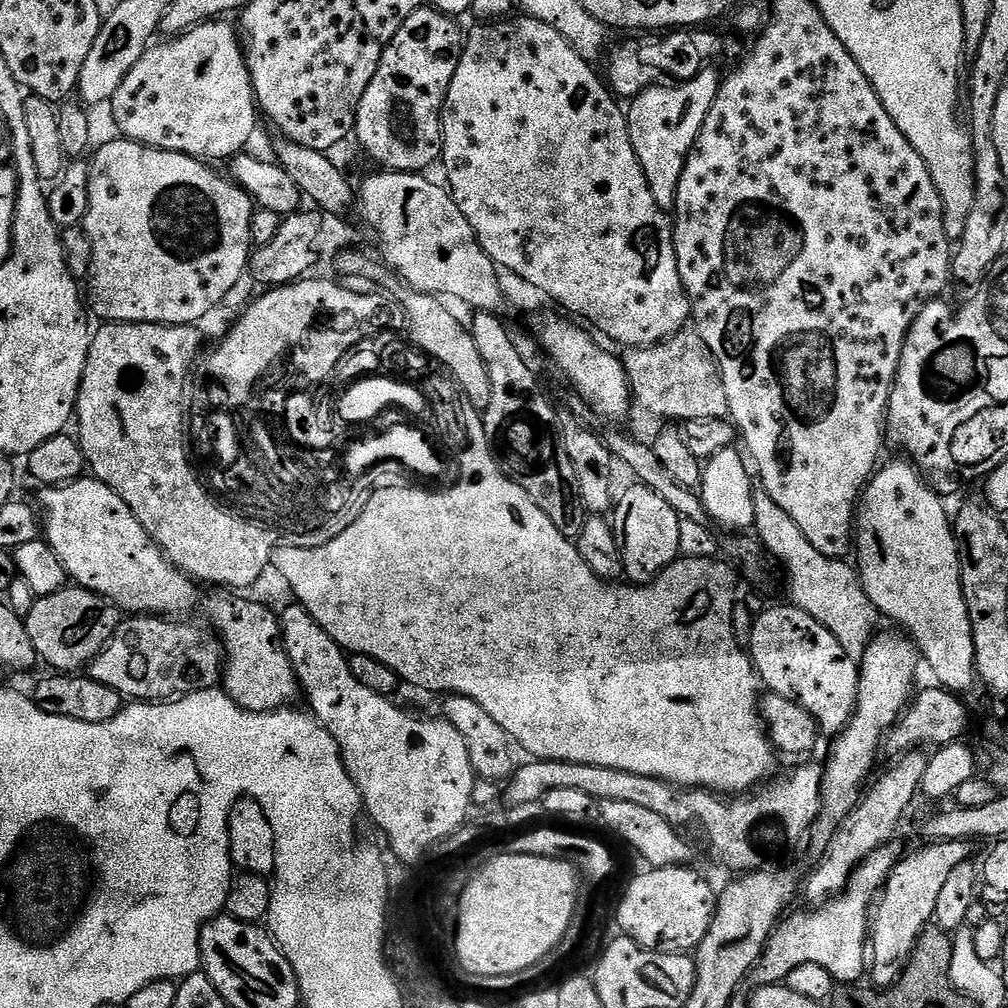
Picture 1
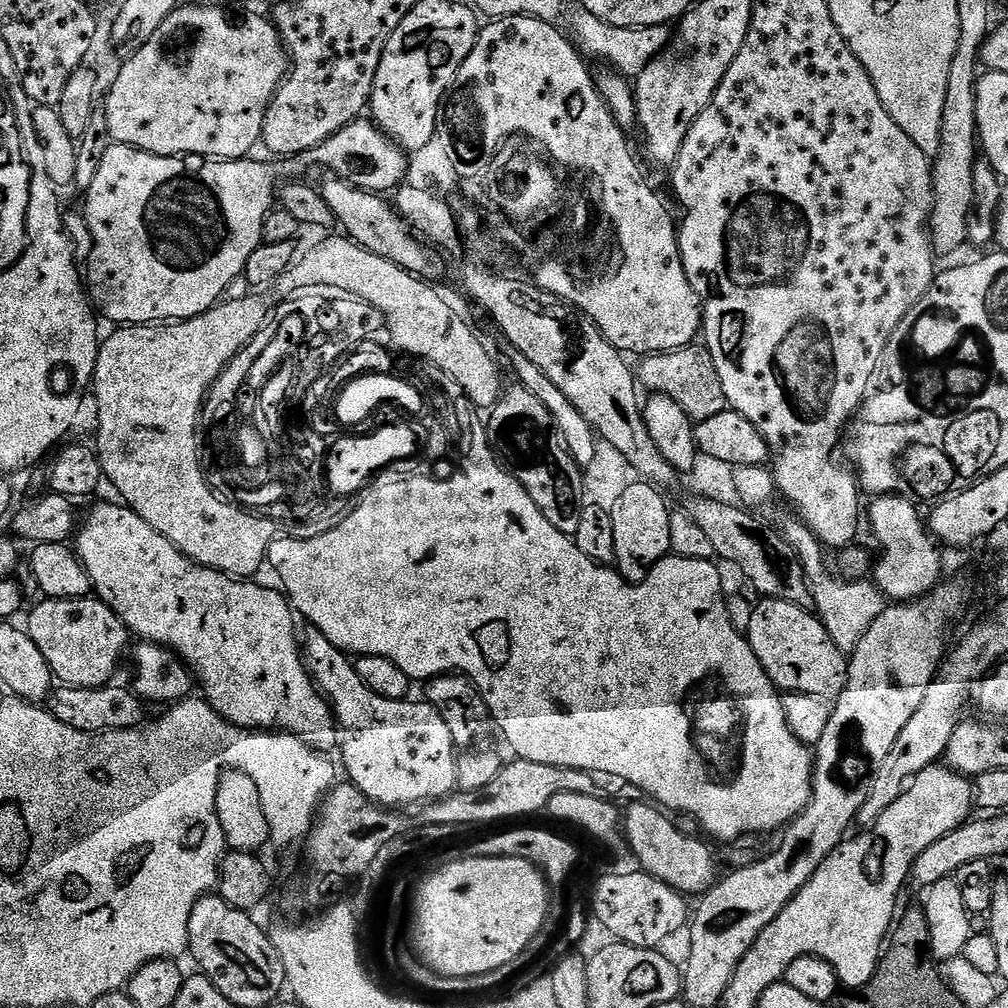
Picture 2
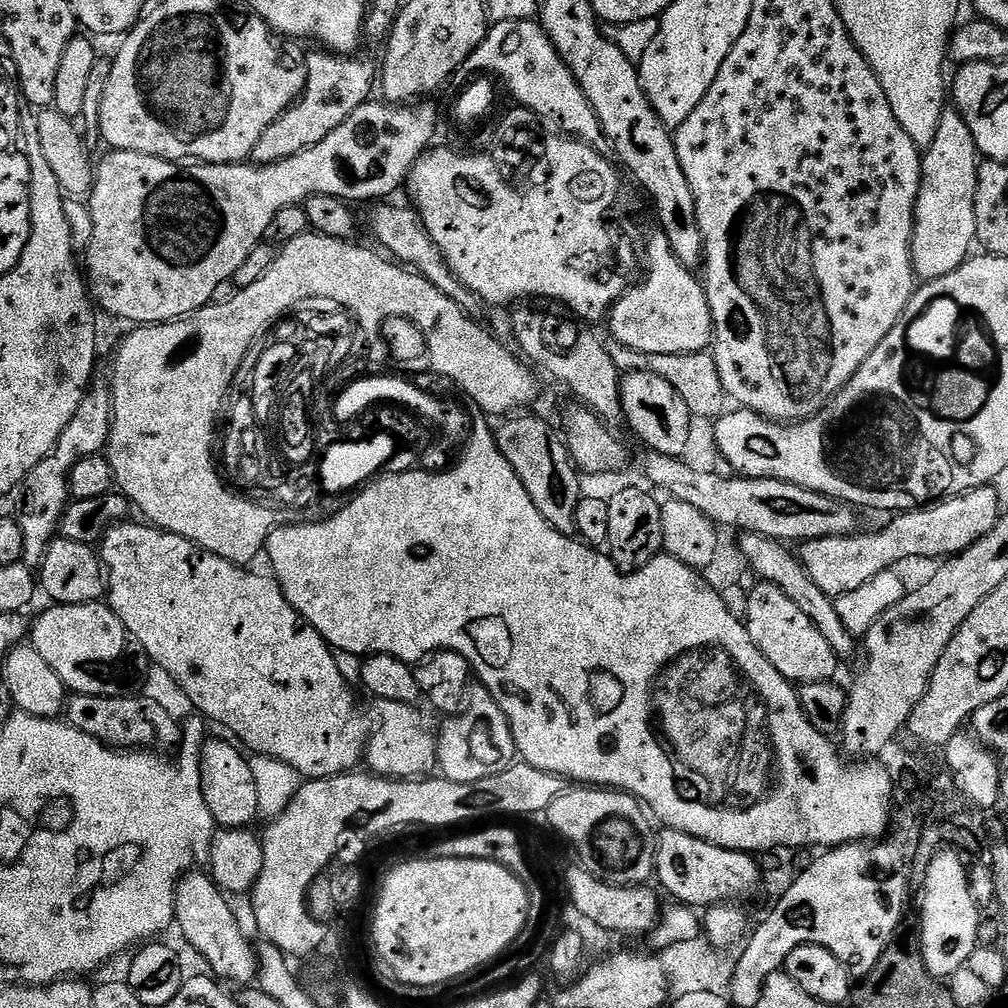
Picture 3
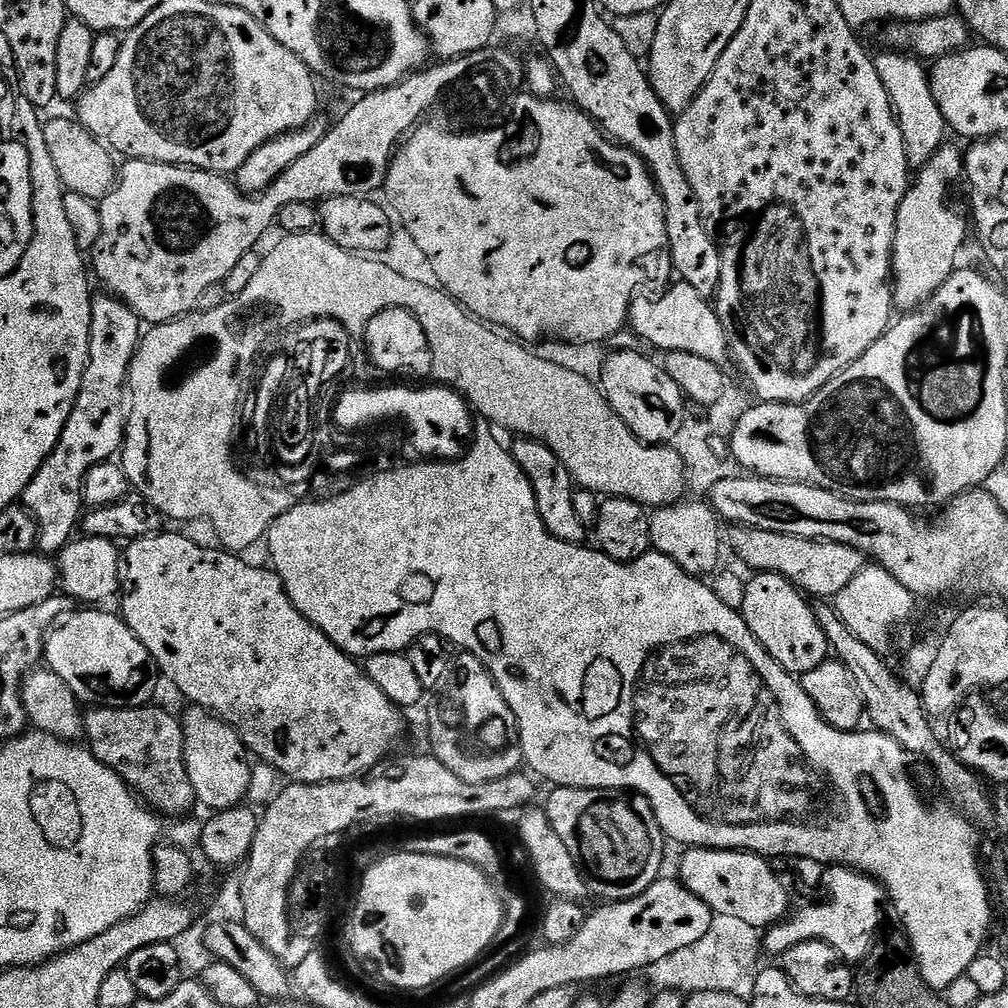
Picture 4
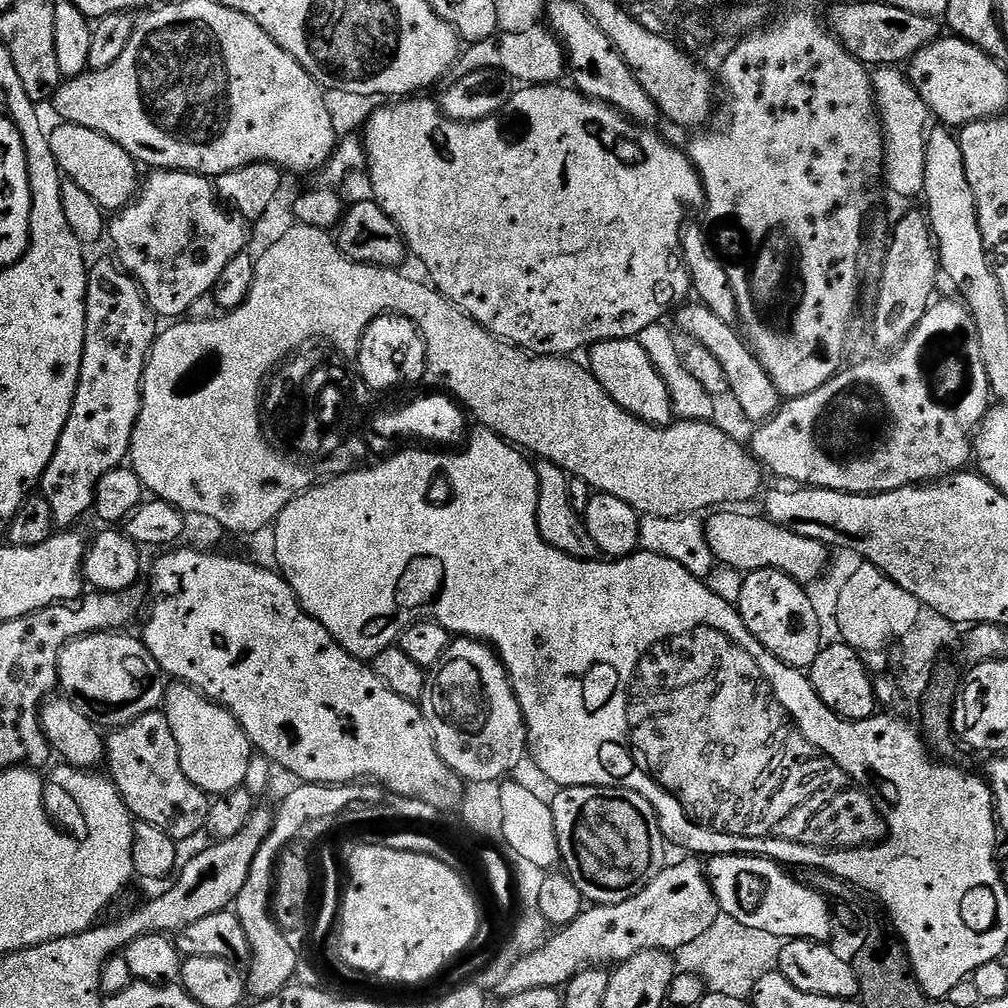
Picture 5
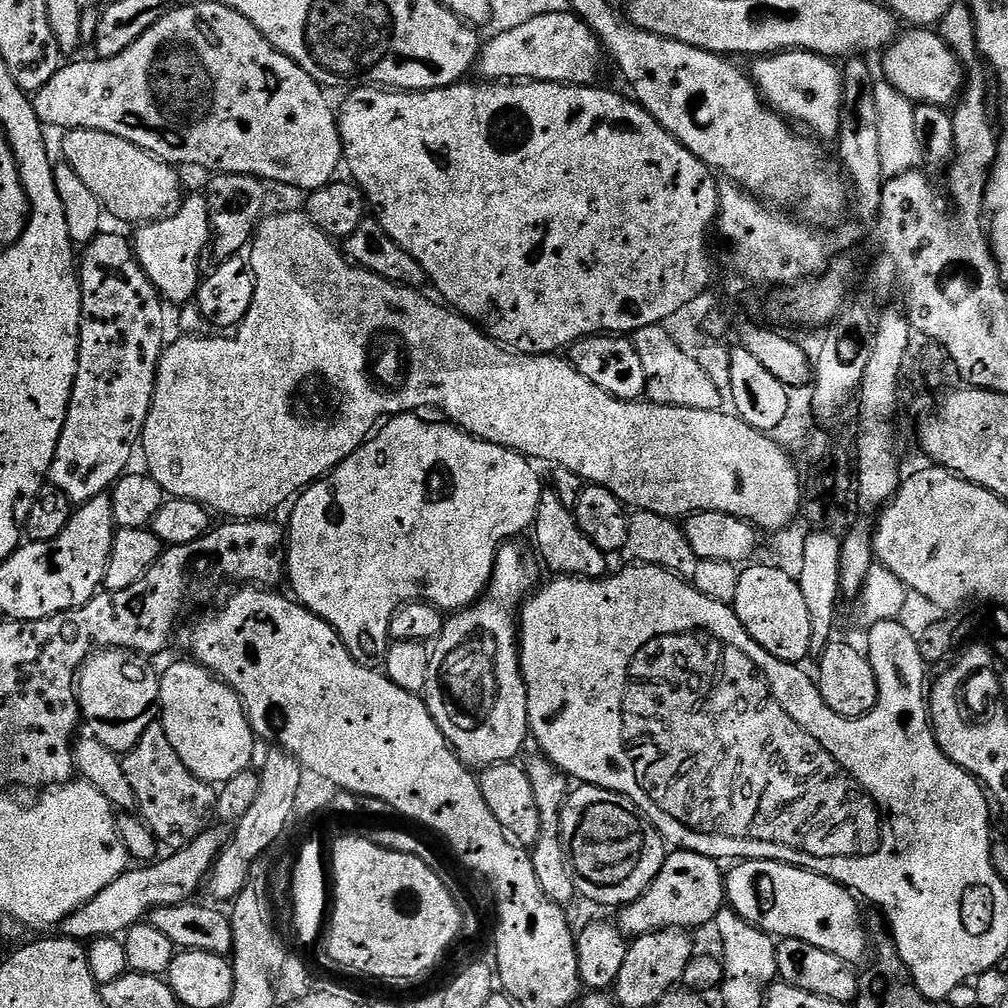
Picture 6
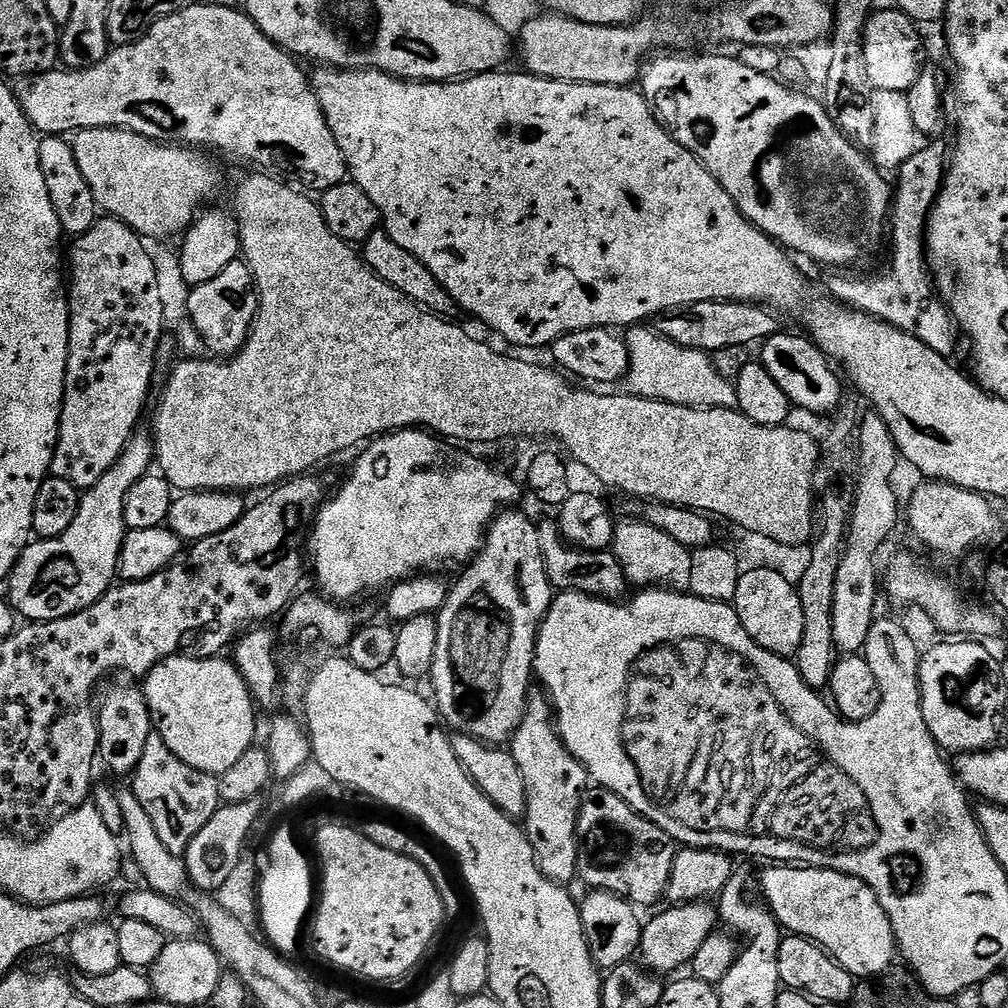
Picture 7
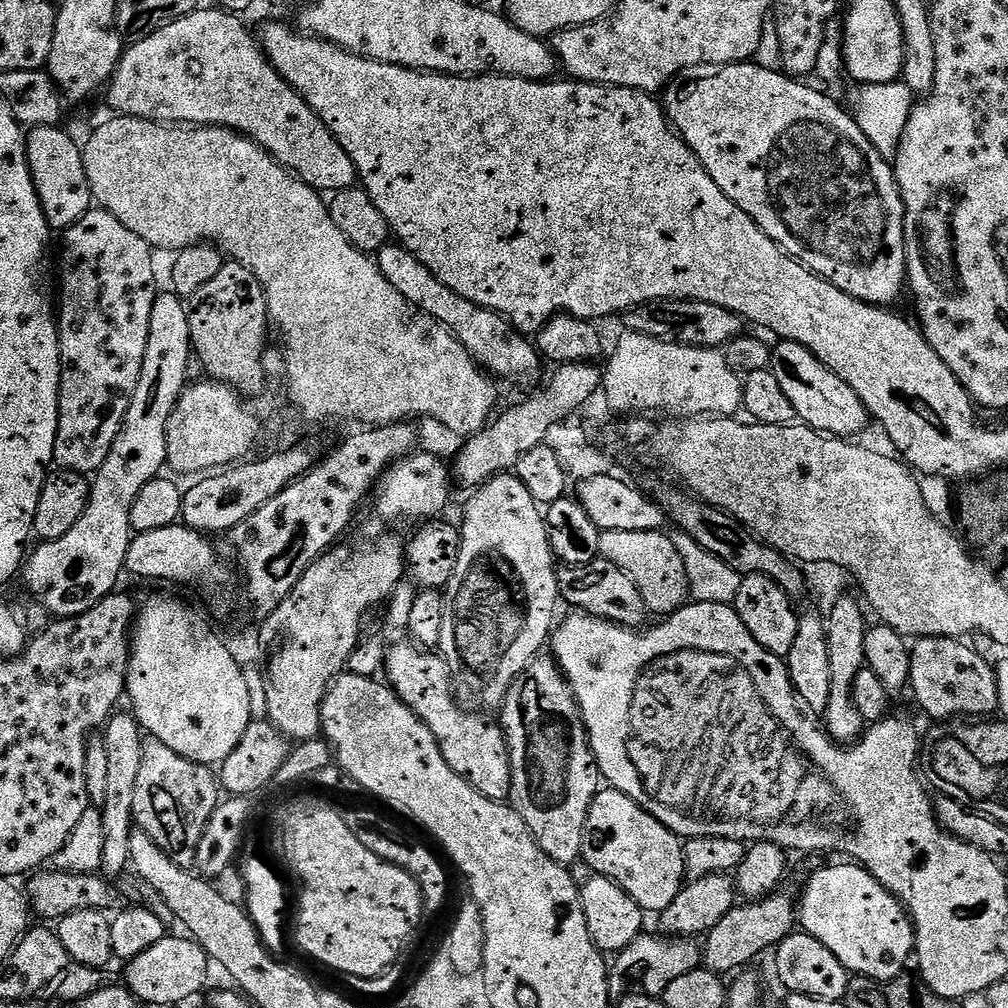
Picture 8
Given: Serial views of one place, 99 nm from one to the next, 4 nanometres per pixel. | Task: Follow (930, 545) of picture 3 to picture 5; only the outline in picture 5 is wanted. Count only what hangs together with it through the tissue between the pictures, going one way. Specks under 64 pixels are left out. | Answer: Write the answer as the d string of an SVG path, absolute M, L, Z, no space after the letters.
M716 510L709 515L712 517L704 520L706 542L710 542L717 565L745 574L769 568L785 572L800 584L812 586L828 564L829 545L802 534L794 534L763 515L751 516L744 511L748 510Z

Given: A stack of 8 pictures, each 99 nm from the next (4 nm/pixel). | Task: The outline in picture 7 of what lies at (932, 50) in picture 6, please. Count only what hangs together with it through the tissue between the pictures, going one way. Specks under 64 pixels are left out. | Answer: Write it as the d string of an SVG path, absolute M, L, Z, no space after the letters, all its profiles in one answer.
M895 6L881 7L868 17L864 28L864 57L866 74L870 74L873 88L882 92L908 93L922 71L920 64L920 32L916 20Z

